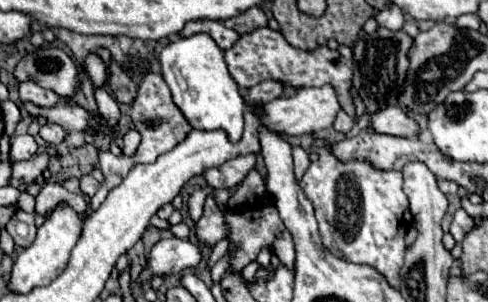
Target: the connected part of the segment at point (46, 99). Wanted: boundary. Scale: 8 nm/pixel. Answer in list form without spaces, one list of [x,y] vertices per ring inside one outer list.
[[[33,81],[19,83],[19,95],[21,95],[23,101],[29,101],[37,107],[55,107],[61,101],[61,97],[55,91],[45,89],[45,87],[41,87]]]

